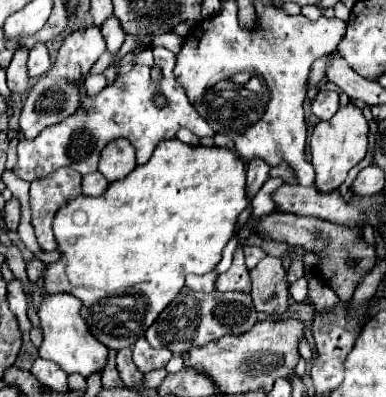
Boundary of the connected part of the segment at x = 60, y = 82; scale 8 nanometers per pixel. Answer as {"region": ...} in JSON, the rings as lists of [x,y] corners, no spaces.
{"region":[[[89,25],[85,29],[77,29],[73,31],[61,45],[55,65],[49,69],[47,77],[41,77],[41,81],[29,91],[29,97],[25,101],[19,125],[21,131],[25,135],[25,139],[35,139],[45,127],[59,123],[61,119],[65,119],[67,115],[75,113],[79,107],[79,89],[71,87],[69,81],[79,79],[83,73],[87,73],[91,69],[91,65],[99,59],[99,55],[105,53],[105,39],[101,35],[101,27],[97,25]]]}

